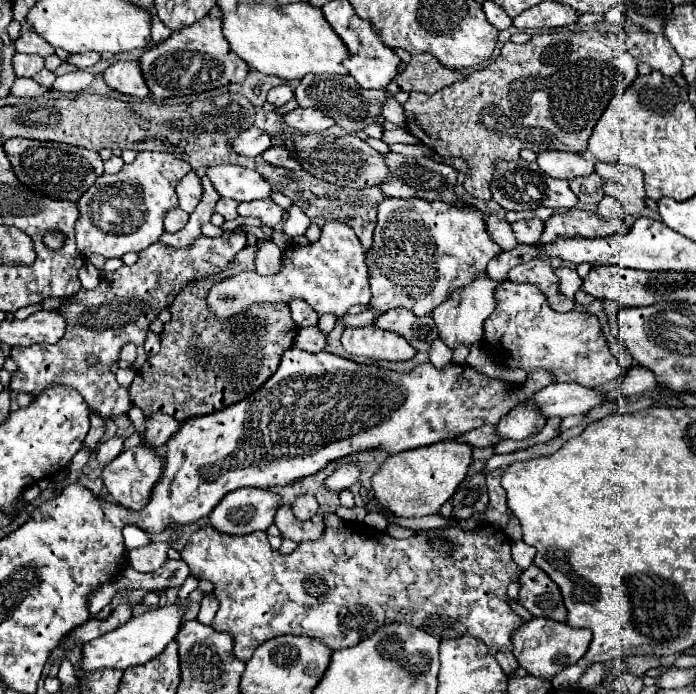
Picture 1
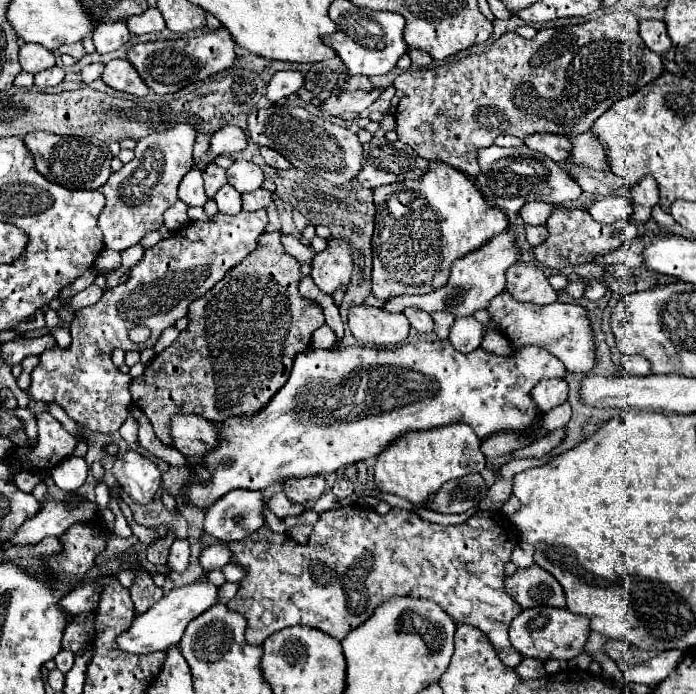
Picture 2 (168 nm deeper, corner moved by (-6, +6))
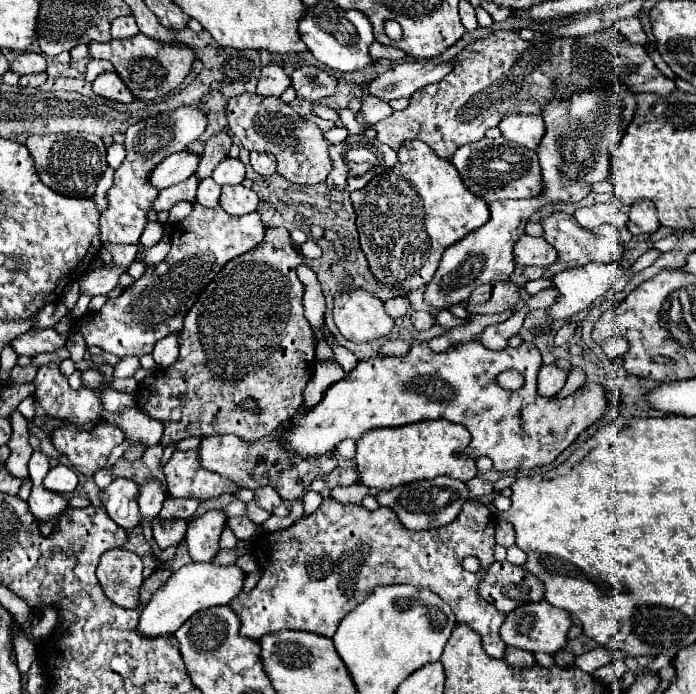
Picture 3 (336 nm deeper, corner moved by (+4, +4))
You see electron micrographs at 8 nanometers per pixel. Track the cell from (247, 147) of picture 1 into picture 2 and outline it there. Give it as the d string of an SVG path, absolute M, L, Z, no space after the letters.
M224 126L220 128L212 140L210 140L210 148L206 150L206 154L200 158L200 162L210 164L216 160L216 156L220 154L232 154L232 152L240 152L248 146L248 138L244 134L242 128L238 126Z

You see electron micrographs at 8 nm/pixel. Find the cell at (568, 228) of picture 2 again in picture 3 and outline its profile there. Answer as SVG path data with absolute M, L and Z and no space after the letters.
M552 212L550 216L542 218L542 228L544 228L544 240L548 240L548 244L552 244L558 250L558 260L556 264L548 266L548 268L540 268L540 266L526 266L524 268L524 276L526 280L536 280L536 278L552 278L556 272L562 272L564 268L578 268L584 266L588 262L620 262L624 248L618 236L618 230L610 224L598 226L594 230L586 230L582 228L572 214L566 212Z

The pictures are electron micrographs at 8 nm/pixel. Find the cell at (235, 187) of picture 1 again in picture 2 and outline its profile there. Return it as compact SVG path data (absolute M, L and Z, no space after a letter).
M248 160L234 162L226 172L228 172L228 184L232 184L240 192L252 192L260 188L264 182L262 170Z

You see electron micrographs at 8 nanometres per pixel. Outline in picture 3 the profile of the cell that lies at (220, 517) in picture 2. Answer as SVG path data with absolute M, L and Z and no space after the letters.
M208 510L188 522L188 552L196 562L208 562L218 552L218 540L226 528L228 516L222 510Z

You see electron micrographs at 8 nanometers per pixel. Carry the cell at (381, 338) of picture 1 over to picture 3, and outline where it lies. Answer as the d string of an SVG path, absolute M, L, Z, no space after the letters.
M352 288L336 296L334 322L340 334L350 342L372 342L390 334L394 318L384 312L382 300Z

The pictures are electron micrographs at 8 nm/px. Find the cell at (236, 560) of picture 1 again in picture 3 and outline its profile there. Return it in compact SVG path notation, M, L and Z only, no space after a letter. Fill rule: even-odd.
M326 498L322 506L312 514L288 530L280 532L262 532L252 542L250 548L260 566L260 580L248 594L238 594L228 606L240 616L240 634L252 640L260 640L264 634L278 632L278 630L304 630L314 632L320 636L334 636L340 620L354 610L360 602L366 600L368 594L374 592L376 586L392 586L392 584L410 584L420 590L430 590L438 594L454 612L458 624L470 626L474 632L482 636L482 646L490 658L502 660L506 652L506 644L500 640L498 630L506 620L506 614L500 612L496 606L480 598L478 584L482 576L494 562L494 532L496 532L496 518L484 504L466 502L456 520L444 528L434 530L408 530L400 524L396 512L392 508L378 508L374 512L366 510L364 506L348 504L342 506L332 498ZM466 556L476 556L480 560L480 570L470 574L462 568L462 560Z

